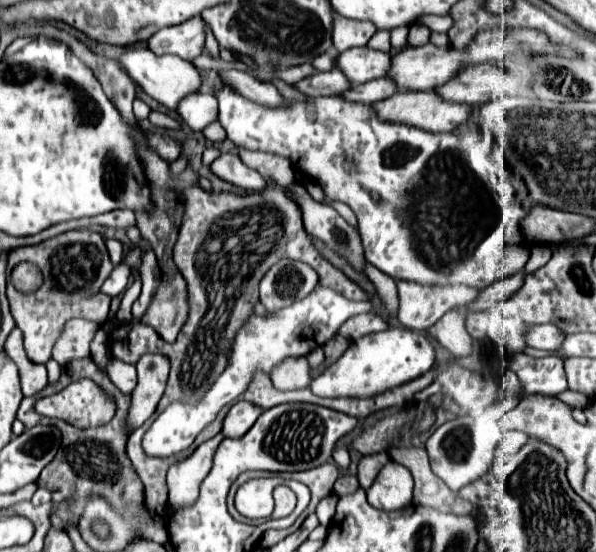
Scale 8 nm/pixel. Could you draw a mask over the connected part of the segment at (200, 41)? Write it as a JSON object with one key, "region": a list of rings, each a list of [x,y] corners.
{"region":[[[201,17],[189,19],[185,23],[165,27],[149,39],[149,49],[155,55],[179,55],[185,61],[193,61],[203,53],[205,47],[205,27]]]}

